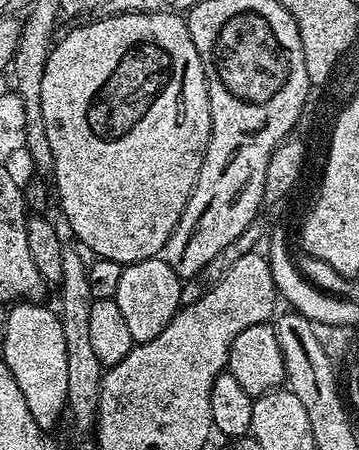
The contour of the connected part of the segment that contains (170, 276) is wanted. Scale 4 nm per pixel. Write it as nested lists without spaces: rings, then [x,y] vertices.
[[[164,256],[148,257],[124,266],[115,300],[123,320],[131,331],[133,342],[155,339],[155,335],[159,335],[159,331],[163,331],[163,327],[171,323],[171,319],[183,304],[181,285],[183,285],[182,278],[177,277],[175,271],[171,271]]]

